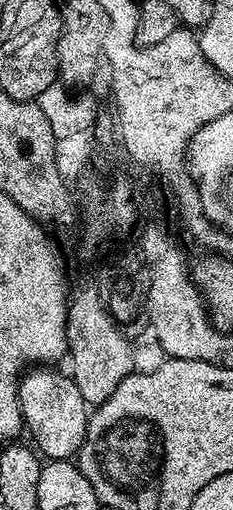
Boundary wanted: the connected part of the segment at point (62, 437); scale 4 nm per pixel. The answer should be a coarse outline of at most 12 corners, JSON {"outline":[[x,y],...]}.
{"outline":[[55,368],[20,379],[34,449],[76,457],[89,403]]}

